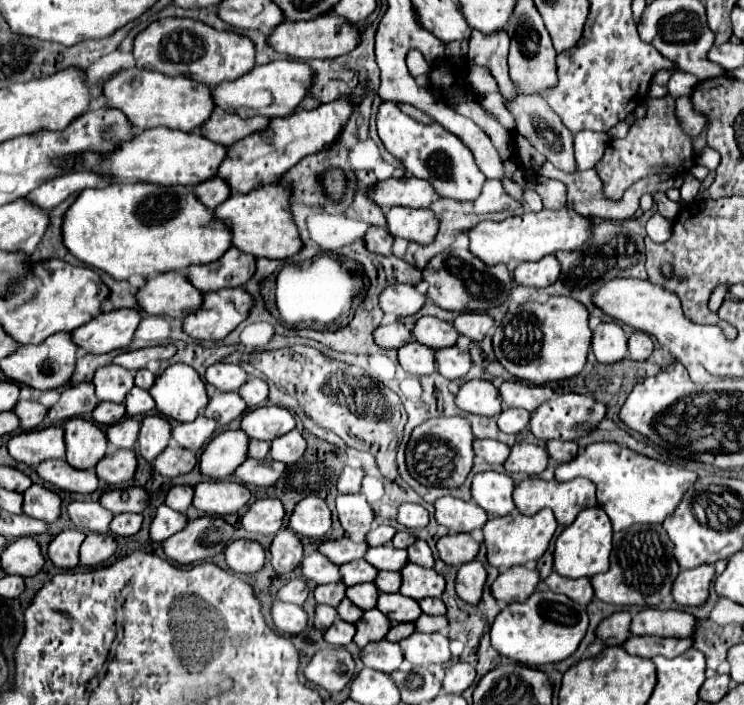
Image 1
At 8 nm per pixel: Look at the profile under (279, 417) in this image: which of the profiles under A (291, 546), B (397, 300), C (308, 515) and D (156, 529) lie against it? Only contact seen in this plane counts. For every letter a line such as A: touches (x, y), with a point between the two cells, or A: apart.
A: apart
B: apart
C: apart
D: apart

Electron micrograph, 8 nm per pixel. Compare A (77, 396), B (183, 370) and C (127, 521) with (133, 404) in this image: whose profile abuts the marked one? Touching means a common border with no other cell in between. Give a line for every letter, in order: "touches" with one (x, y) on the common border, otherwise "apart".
A: apart
B: touches (153, 400)
C: apart

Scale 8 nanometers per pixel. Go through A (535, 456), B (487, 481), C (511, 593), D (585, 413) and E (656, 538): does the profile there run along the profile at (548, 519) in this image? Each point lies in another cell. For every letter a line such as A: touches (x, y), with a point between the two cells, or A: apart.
A: apart
B: touches (507, 514)
C: touches (514, 566)
D: apart
E: apart

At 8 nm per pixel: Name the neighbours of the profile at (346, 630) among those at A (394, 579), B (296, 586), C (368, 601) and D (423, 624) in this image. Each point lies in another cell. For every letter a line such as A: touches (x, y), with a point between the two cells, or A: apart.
A: apart
B: apart
C: apart
D: apart

